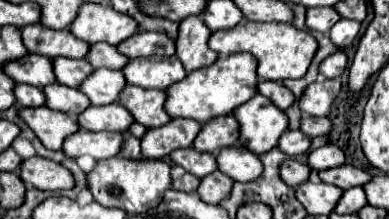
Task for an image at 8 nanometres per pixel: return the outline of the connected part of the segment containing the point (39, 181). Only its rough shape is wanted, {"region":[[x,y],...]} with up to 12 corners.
{"region":[[44,157],[20,163],[20,179],[42,191],[70,189],[66,167]]}

